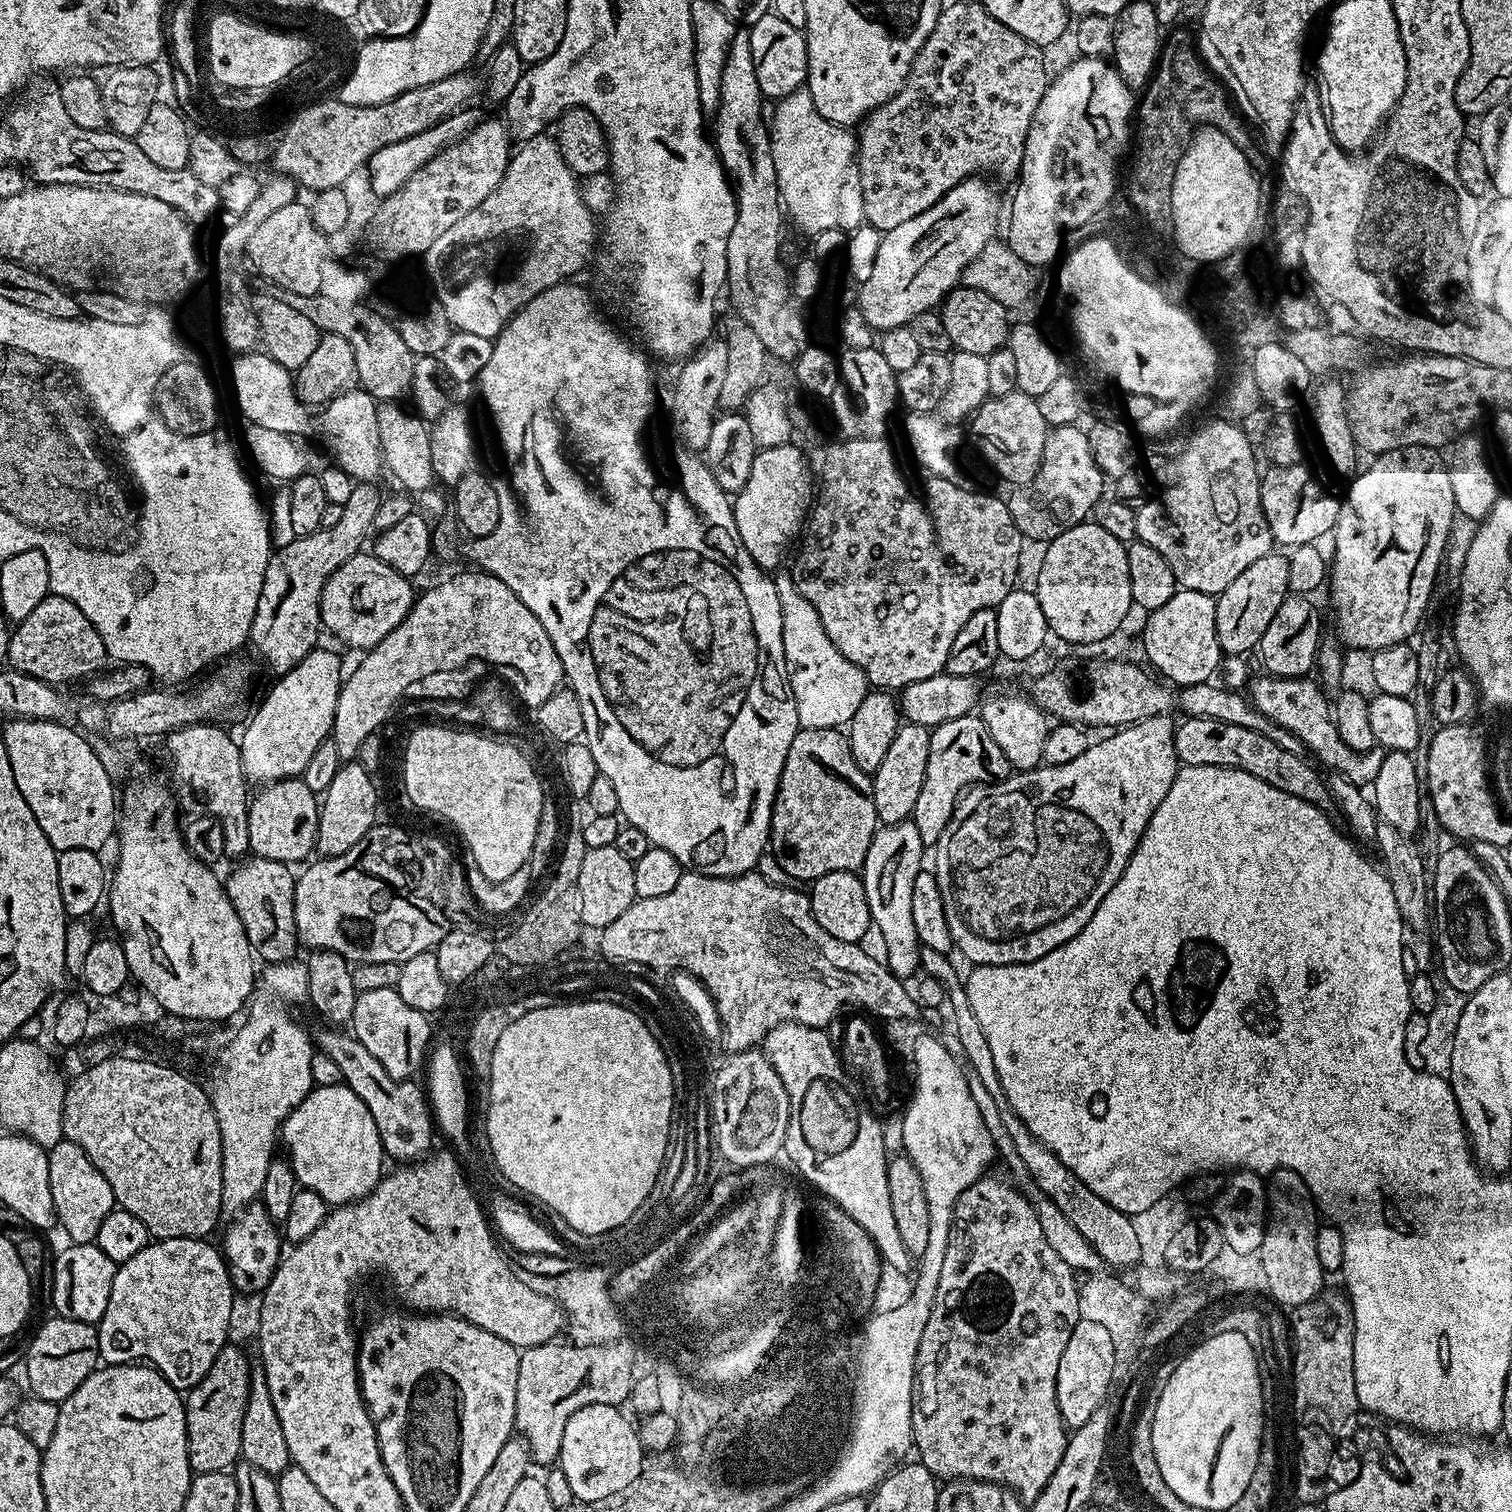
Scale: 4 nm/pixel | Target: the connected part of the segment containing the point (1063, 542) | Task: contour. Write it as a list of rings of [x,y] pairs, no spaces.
[[[1091,522],[1075,524],[1058,538],[1047,541],[1044,561],[1034,591],[1053,637],[1068,643],[1088,643],[1117,631],[1128,611],[1133,611],[1125,541],[1106,534]]]

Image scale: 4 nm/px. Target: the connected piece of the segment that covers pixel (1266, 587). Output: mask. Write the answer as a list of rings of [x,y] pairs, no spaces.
[[[1276,555],[1263,556],[1258,558],[1258,562],[1246,566],[1246,570],[1242,570],[1242,574],[1238,574],[1238,578],[1234,578],[1234,582],[1230,582],[1230,586],[1226,586],[1226,590],[1216,596],[1216,634],[1218,646],[1224,656],[1244,656],[1251,648],[1252,651],[1259,649],[1262,634],[1266,634],[1266,626],[1270,626],[1270,618],[1274,618],[1278,606],[1289,595],[1288,562],[1283,555]]]

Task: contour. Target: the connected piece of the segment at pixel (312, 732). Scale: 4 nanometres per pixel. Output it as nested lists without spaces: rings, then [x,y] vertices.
[[[317,646],[306,654],[264,696],[260,709],[244,728],[244,737],[238,743],[241,750],[242,770],[253,785],[273,784],[275,780],[290,780],[306,770],[306,762],[314,750],[332,734],[334,706],[338,706],[338,694],[342,683],[340,660],[323,646]]]

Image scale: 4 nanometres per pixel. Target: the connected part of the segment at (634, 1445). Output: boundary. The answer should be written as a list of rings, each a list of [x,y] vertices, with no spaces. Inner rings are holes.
[[[614,1405],[583,1406],[576,1413],[570,1415],[562,1438],[558,1467],[566,1479],[570,1481],[570,1490],[577,1501],[589,1504],[602,1498],[610,1498],[619,1492],[626,1492],[633,1487],[645,1467],[646,1449],[640,1442],[639,1431],[623,1416],[621,1409]]]

